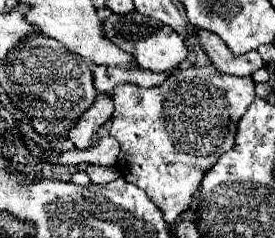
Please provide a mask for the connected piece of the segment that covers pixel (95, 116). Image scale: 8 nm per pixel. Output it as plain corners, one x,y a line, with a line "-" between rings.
98,94
94,104
68,130
68,138
76,144
76,148
92,146
98,140
98,128
112,116
112,110
112,98
108,94

